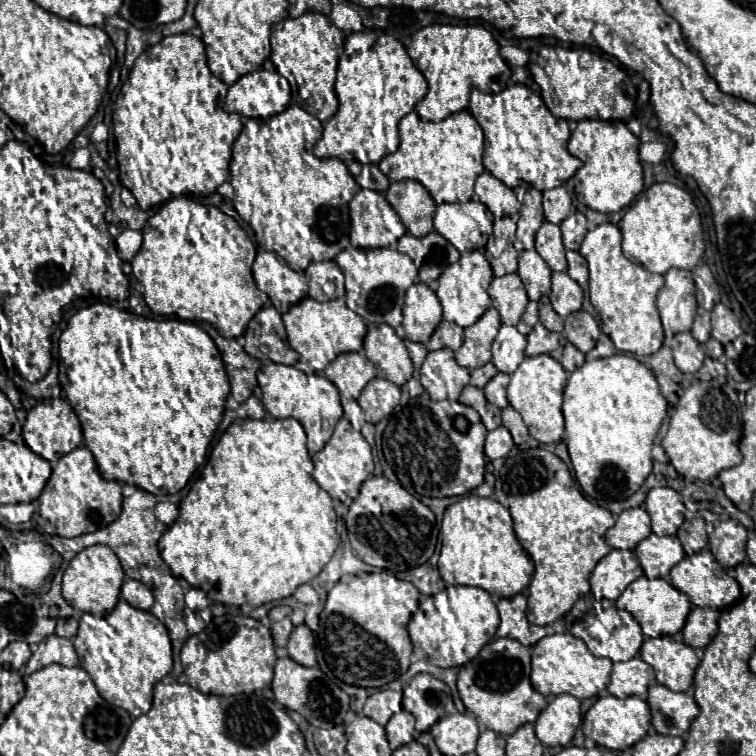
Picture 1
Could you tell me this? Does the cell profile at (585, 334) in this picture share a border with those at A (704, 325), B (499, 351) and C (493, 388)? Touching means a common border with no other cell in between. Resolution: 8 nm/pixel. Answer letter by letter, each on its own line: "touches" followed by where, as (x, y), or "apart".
A: apart
B: apart
C: apart

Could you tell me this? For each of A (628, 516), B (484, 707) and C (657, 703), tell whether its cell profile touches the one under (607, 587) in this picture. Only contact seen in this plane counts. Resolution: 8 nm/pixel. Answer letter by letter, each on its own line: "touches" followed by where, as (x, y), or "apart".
A: touches (622, 549)
B: apart
C: apart

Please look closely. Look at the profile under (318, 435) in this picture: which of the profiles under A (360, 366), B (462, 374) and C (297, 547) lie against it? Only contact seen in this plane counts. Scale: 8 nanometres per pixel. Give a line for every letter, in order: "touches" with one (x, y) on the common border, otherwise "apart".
A: touches (334, 386)
B: apart
C: touches (300, 424)

